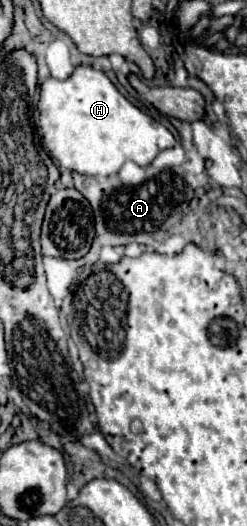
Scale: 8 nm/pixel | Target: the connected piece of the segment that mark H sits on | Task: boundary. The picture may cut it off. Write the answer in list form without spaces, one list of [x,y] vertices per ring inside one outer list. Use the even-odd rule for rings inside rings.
[[[78,66],[68,80],[48,78],[40,86],[38,110],[44,148],[60,166],[86,176],[110,176],[128,160],[148,166],[158,152],[176,144],[168,128],[130,104],[110,78],[92,66]]]

